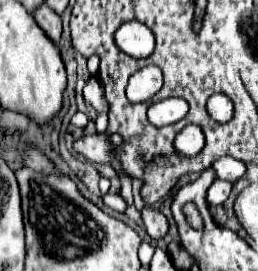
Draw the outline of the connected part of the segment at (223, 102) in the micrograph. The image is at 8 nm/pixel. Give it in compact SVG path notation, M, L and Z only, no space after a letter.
M217 93L208 99L207 111L212 119L224 124L233 117L233 103L226 95Z

